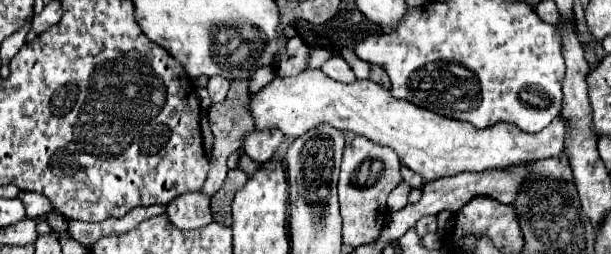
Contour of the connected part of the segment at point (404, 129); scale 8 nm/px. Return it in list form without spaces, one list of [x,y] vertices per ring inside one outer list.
[[[303,70],[301,74],[287,78],[275,76],[265,88],[251,96],[249,112],[253,116],[255,130],[275,128],[291,138],[305,134],[317,124],[331,124],[339,130],[367,136],[381,146],[393,148],[399,160],[413,172],[419,172],[425,182],[465,170],[483,172],[561,156],[565,152],[567,134],[567,122],[561,114],[555,122],[551,122],[551,126],[537,134],[527,134],[509,122],[499,122],[479,130],[469,122],[445,118],[423,110],[421,106],[411,106],[411,102],[397,100],[383,86],[371,80],[343,84],[327,78],[321,70]]]

